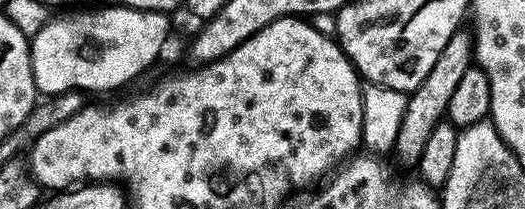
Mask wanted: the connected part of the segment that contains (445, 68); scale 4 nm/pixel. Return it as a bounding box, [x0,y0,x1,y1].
[392,27,474,167]

